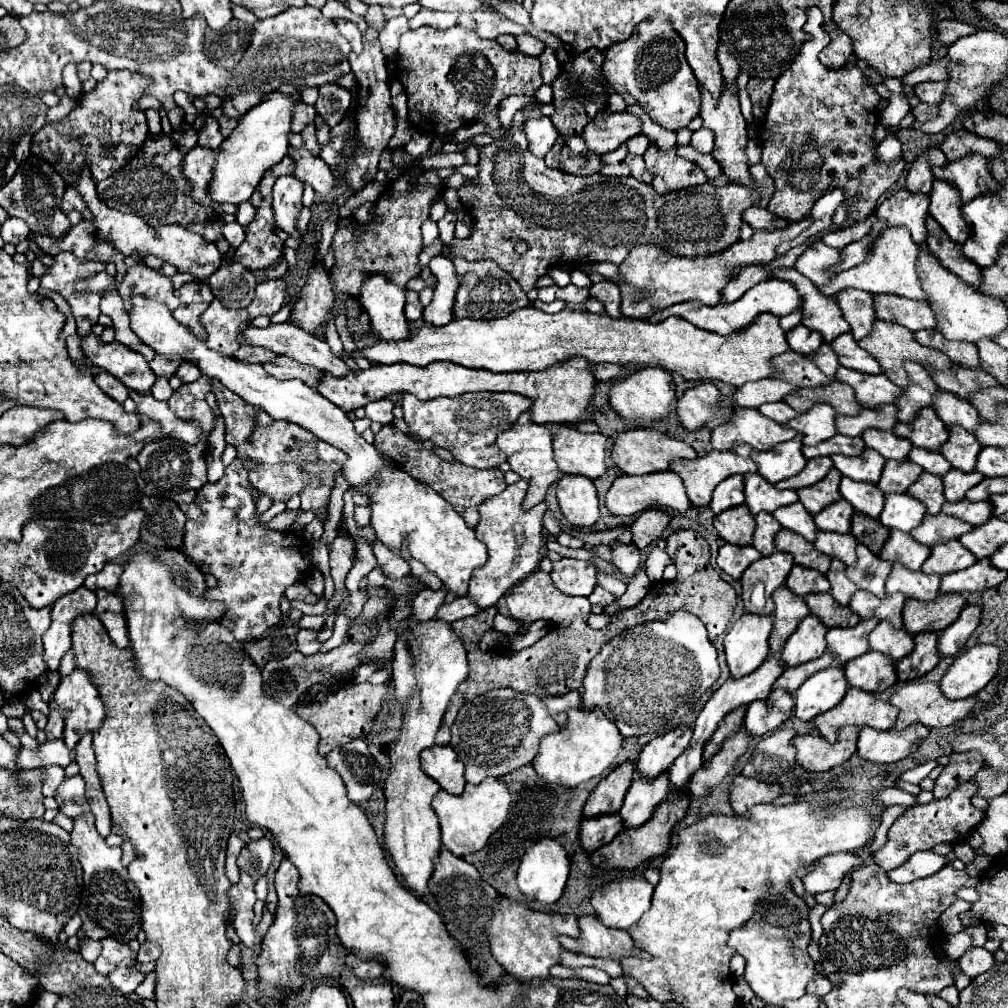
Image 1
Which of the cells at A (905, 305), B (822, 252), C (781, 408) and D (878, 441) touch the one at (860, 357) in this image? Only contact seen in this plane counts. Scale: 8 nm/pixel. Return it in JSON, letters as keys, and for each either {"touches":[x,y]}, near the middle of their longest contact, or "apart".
{"A":"apart","B":"apart","C":"apart","D":"apart"}

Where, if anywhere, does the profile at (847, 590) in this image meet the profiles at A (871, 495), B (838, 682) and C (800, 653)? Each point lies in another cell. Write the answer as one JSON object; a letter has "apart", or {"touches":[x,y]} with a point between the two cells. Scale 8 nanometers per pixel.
{"A":"apart","B":"apart","C":"apart"}

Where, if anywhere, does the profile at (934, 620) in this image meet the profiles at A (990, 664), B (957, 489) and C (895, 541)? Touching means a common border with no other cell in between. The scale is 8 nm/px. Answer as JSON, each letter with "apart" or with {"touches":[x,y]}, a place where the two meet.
{"A":"apart","B":"apart","C":"apart"}

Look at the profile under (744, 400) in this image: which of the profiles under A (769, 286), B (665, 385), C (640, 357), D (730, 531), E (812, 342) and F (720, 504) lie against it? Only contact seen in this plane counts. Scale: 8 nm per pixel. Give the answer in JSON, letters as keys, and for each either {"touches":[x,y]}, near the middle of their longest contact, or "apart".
{"A":"apart","B":"apart","C":{"touches":[754,381]},"D":"apart","E":"apart","F":"apart"}

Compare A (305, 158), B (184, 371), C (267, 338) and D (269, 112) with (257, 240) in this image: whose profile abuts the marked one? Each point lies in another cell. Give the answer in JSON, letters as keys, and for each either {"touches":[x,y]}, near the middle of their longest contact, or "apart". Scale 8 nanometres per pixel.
{"A":{"touches":[293,163]},"B":"apart","C":"apart","D":{"touches":[264,174]}}

